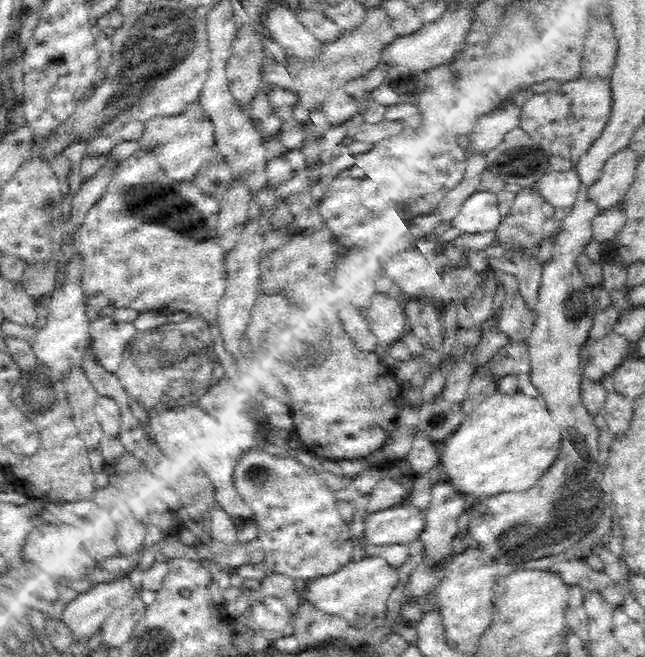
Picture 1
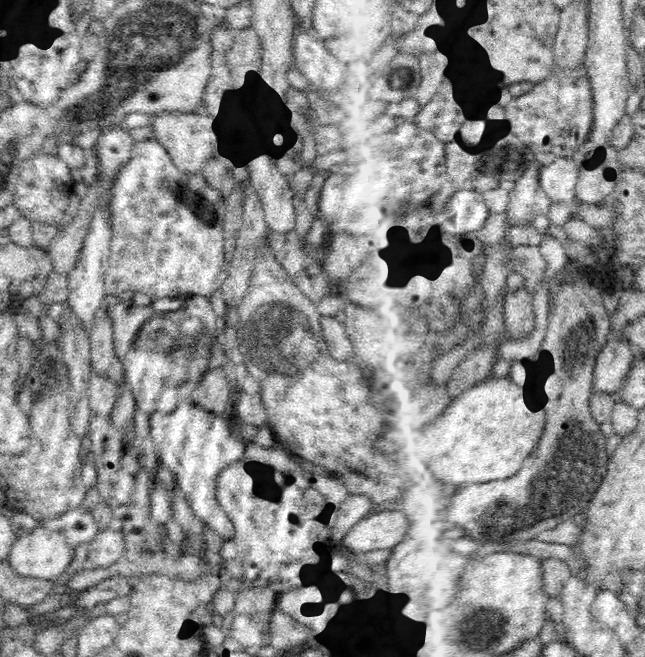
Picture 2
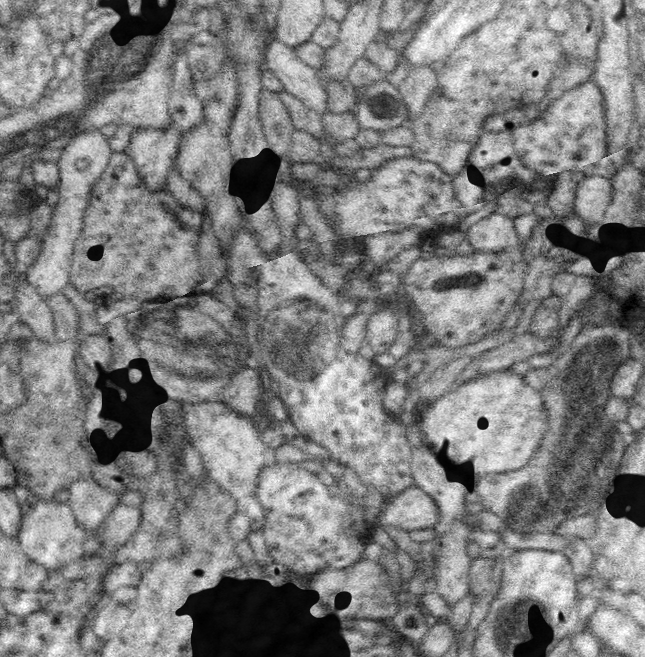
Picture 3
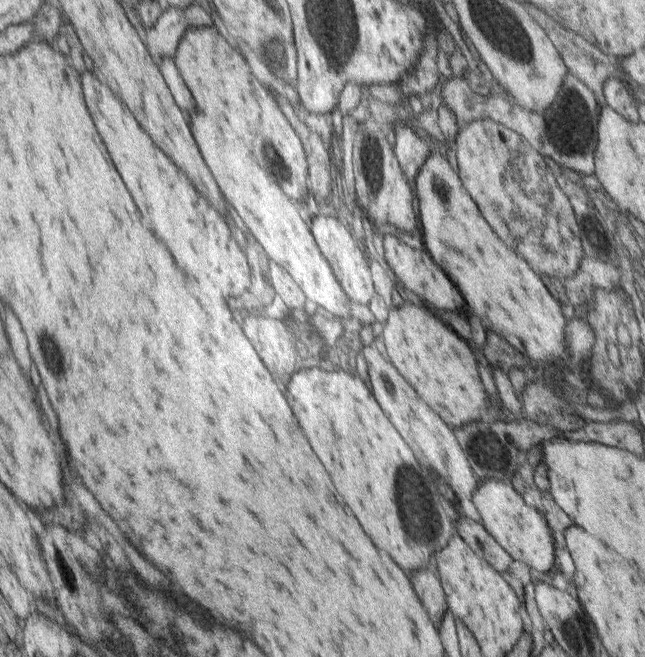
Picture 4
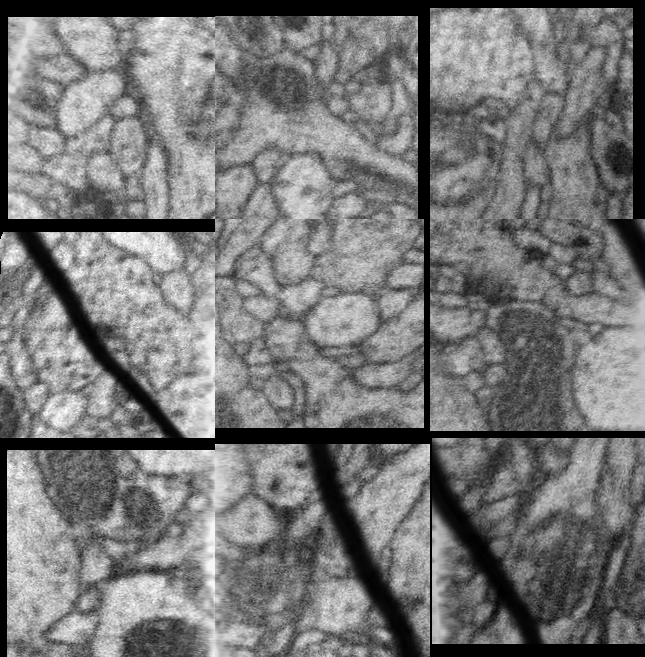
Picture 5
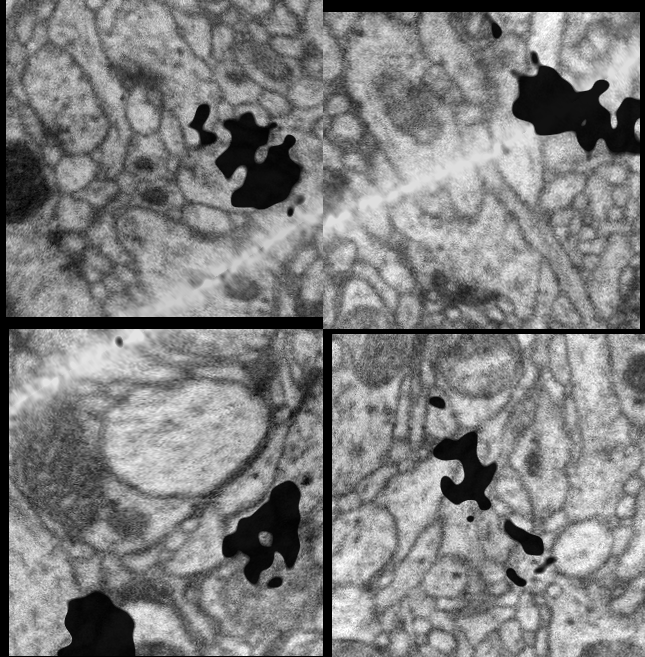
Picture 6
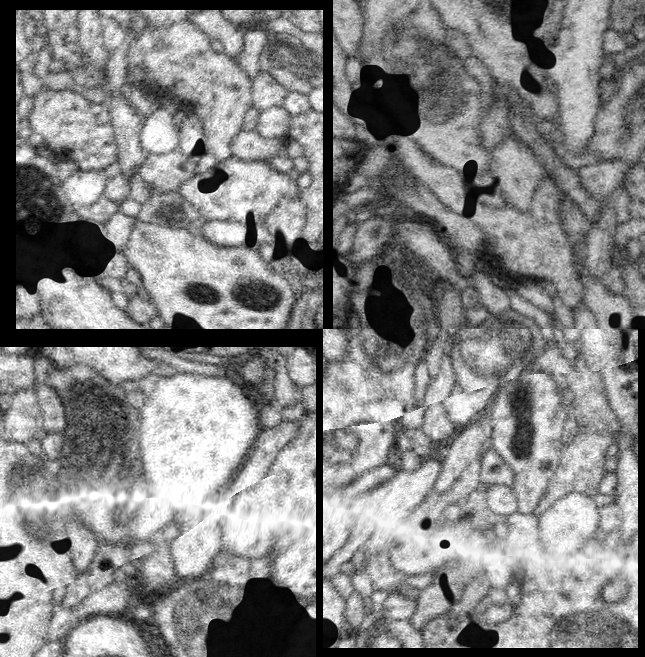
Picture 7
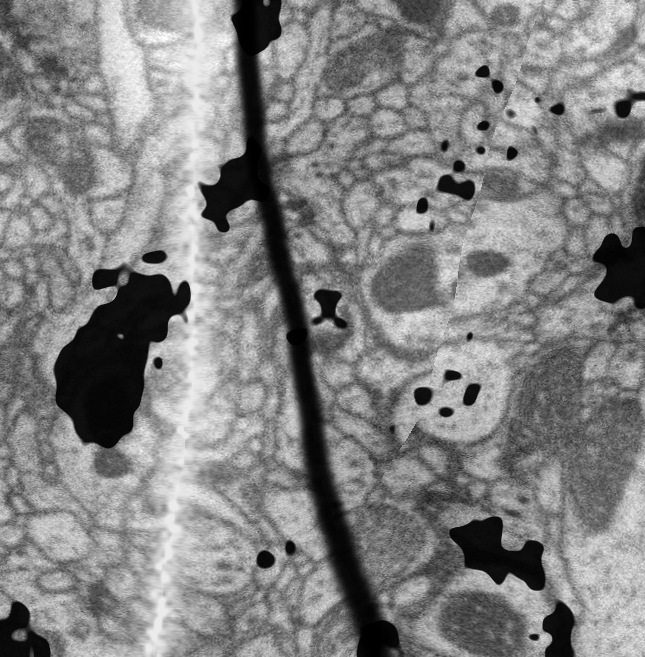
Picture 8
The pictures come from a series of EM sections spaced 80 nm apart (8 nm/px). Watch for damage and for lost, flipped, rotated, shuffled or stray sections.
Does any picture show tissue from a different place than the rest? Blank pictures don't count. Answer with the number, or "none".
4

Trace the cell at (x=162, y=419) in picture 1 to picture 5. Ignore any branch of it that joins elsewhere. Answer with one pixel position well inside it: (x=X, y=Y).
(x=381, y=504)

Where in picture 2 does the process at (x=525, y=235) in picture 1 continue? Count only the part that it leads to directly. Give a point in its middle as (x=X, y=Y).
(x=528, y=199)

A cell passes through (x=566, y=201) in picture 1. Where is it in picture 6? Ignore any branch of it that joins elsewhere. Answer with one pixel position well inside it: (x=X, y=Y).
(x=71, y=173)

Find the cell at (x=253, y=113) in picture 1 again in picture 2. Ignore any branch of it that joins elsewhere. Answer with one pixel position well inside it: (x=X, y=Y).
(x=272, y=18)

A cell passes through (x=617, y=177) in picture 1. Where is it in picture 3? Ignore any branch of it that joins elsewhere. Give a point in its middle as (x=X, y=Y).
(x=627, y=184)

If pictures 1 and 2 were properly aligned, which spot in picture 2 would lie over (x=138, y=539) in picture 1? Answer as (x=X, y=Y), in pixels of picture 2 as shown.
(x=111, y=560)

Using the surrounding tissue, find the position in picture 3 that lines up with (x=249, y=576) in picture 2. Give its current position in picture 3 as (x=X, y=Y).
(x=273, y=558)

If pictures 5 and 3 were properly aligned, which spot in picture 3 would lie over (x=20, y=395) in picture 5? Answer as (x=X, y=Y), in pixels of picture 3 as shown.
(x=642, y=177)

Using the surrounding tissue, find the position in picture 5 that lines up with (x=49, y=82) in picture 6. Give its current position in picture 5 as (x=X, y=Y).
(x=49, y=321)

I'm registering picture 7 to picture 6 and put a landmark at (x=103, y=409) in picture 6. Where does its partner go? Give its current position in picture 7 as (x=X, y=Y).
(x=142, y=402)

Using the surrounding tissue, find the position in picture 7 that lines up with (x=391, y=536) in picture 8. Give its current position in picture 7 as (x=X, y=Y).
(x=195, y=620)

